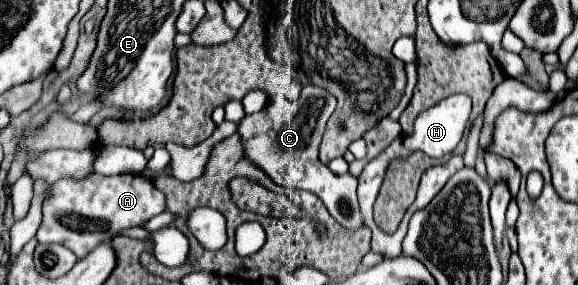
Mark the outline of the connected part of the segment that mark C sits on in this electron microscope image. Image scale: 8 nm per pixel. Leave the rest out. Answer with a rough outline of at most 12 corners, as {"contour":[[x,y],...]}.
{"contour":[[304,86],[296,102],[244,116],[246,154],[276,184],[316,194],[358,230],[356,178],[318,146],[336,98]]}

